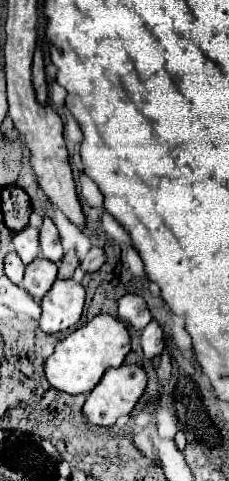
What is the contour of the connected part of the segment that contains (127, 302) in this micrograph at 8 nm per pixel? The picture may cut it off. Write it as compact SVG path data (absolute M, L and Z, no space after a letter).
M128 293L128 295L120 297L120 301L118 301L118 317L122 321L126 321L128 325L132 325L134 329L138 329L138 331L144 329L152 319L144 299L140 295L134 295L134 293Z

